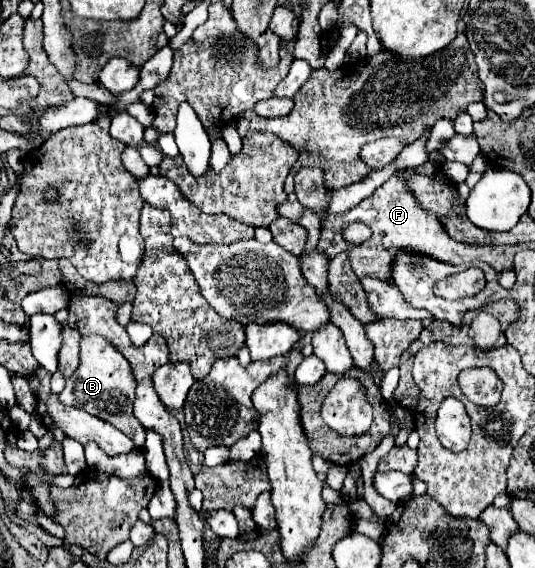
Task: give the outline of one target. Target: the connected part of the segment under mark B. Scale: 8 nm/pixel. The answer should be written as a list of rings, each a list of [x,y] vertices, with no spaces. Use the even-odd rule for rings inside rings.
[[[101,336],[81,338],[81,352],[79,352],[79,368],[67,378],[65,390],[59,394],[59,400],[65,406],[81,408],[109,424],[113,424],[117,430],[125,432],[137,448],[145,442],[145,428],[139,424],[139,420],[133,416],[133,398],[135,398],[135,378],[131,374],[131,366],[125,360],[125,356],[111,344],[105,342]]]

